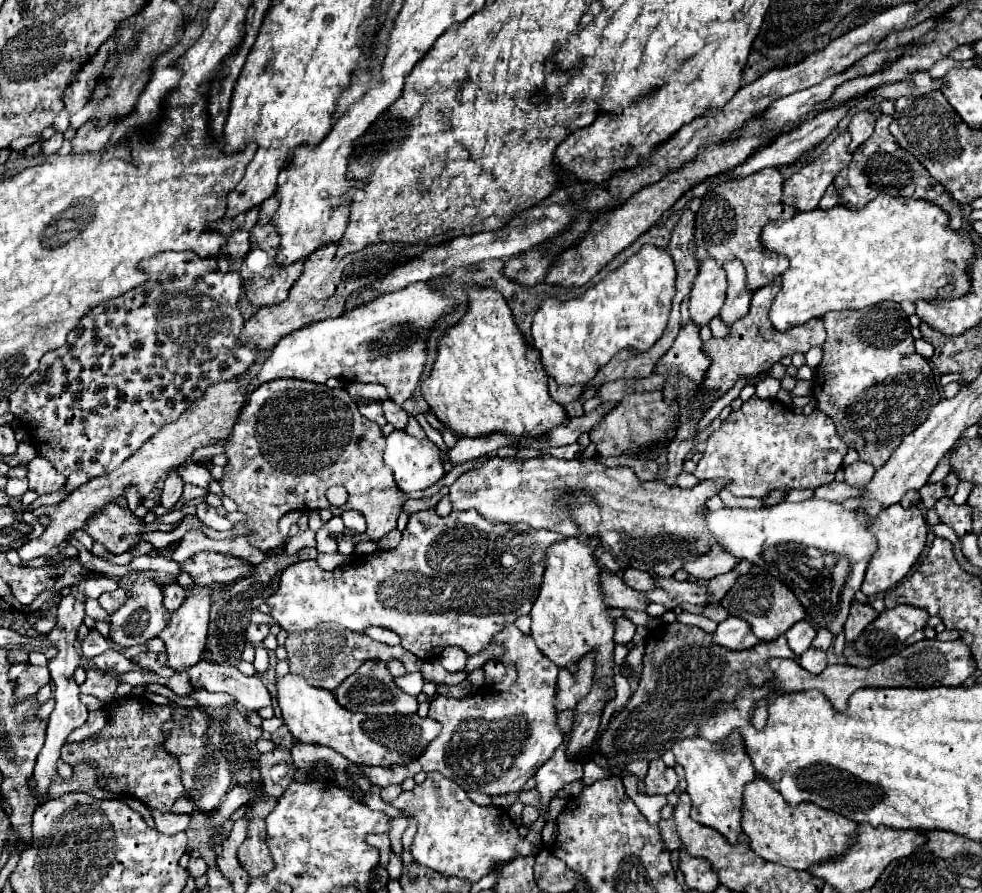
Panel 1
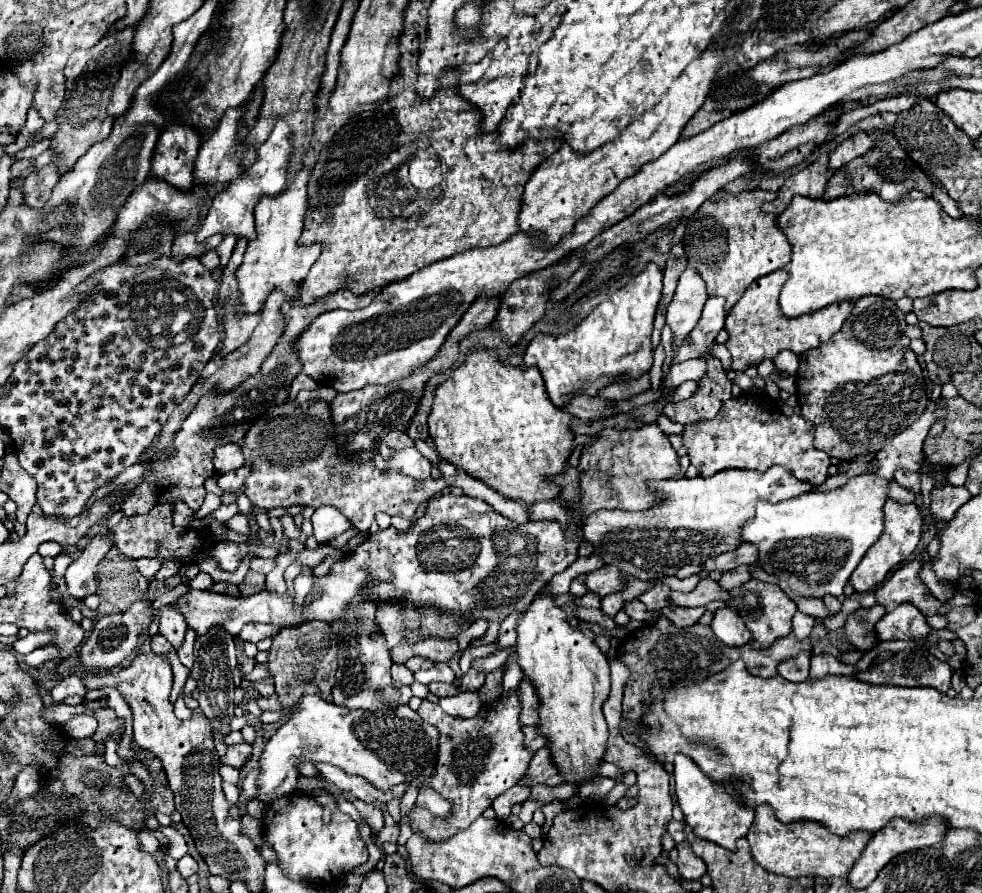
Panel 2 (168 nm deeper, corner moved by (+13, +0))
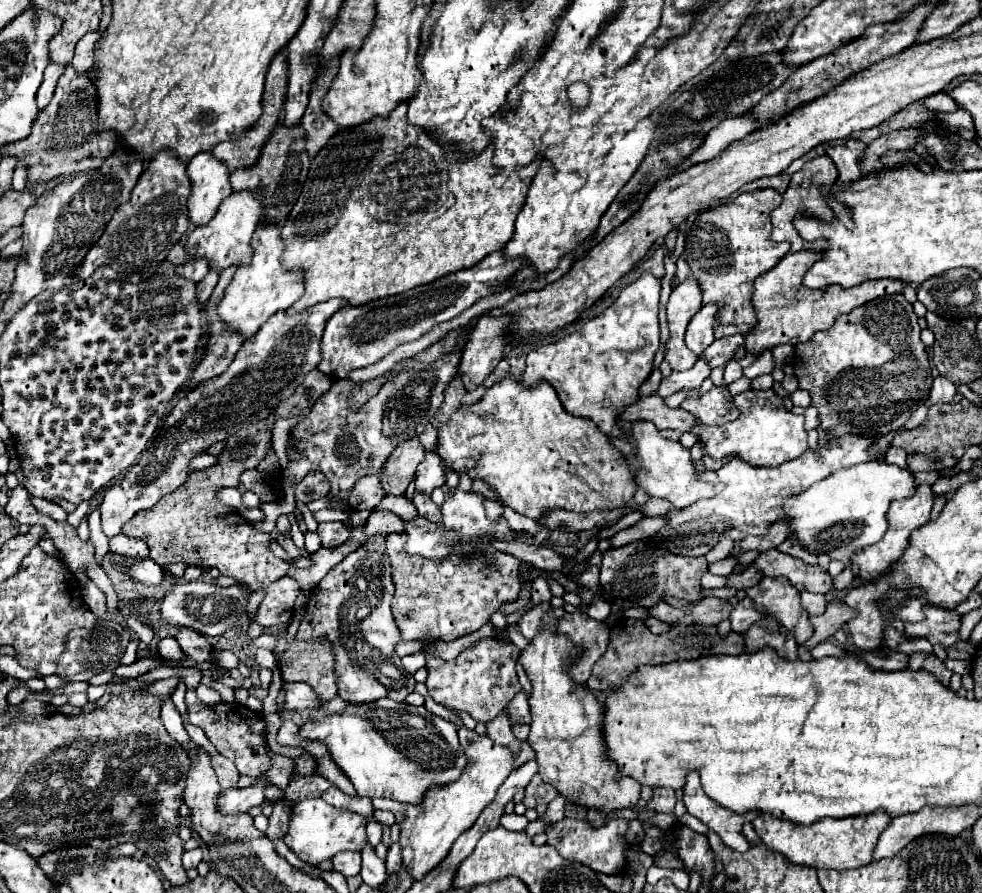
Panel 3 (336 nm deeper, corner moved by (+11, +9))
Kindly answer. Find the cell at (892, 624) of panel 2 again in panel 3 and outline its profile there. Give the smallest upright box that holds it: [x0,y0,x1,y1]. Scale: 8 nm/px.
[904,608,960,648]

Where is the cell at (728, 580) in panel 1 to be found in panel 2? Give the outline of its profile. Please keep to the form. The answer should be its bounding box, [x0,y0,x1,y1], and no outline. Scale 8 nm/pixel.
[720,565,752,589]

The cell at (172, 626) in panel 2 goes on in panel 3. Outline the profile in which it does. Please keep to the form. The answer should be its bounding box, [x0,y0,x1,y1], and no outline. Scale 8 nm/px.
[176,626,210,662]

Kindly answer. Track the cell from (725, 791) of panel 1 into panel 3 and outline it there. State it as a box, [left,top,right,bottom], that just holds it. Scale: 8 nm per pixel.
[684,772,760,852]

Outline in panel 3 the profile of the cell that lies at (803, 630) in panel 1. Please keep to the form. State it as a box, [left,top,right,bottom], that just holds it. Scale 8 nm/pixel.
[800,592,828,614]

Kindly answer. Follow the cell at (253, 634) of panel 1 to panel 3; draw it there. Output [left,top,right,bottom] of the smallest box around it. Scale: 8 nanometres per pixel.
[254,576,300,628]

